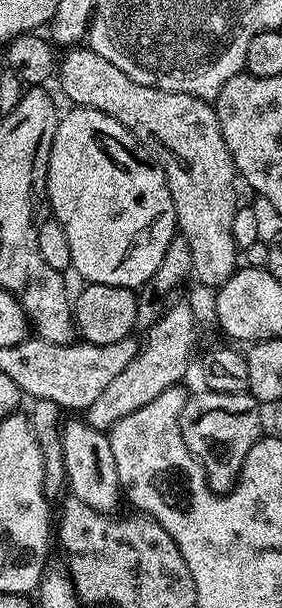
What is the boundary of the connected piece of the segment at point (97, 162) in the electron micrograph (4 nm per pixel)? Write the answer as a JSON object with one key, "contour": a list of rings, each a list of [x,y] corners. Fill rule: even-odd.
{"contour":[[[71,108],[71,111],[64,113],[59,119],[59,127],[53,136],[53,148],[49,152],[49,172],[47,173],[47,200],[49,203],[50,213],[53,215],[54,221],[61,224],[61,228],[65,228],[65,236],[69,236],[69,252],[71,253],[71,264],[74,273],[79,273],[84,283],[90,284],[109,284],[110,286],[129,286],[138,288],[144,286],[149,280],[149,276],[153,276],[153,272],[157,272],[157,268],[161,265],[161,259],[165,257],[165,248],[169,248],[169,244],[177,237],[177,227],[175,224],[175,201],[169,192],[169,184],[162,166],[156,159],[152,158],[151,153],[133,136],[133,132],[129,132],[117,121],[113,116],[109,116],[105,112],[97,112],[96,110],[84,110],[82,108]]]}

